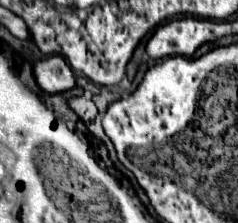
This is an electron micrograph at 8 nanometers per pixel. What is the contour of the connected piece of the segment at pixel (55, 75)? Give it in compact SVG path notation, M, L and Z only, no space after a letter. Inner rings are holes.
M60 55L40 59L34 65L34 77L46 93L64 93L74 87L74 73Z

